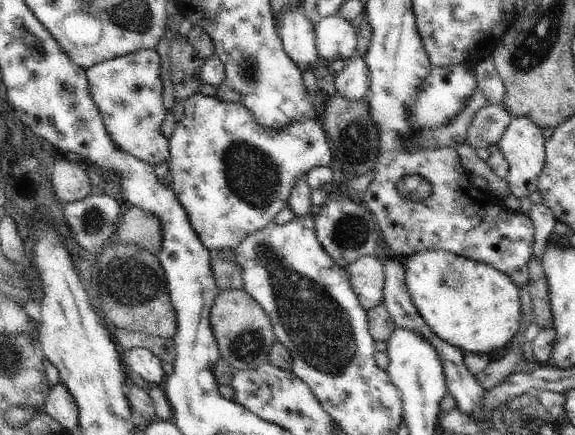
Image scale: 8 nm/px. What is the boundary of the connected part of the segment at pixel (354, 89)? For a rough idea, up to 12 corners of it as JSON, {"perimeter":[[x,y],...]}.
{"perimeter":[[351,58],[335,76],[339,96],[368,96],[370,70],[364,58]]}

